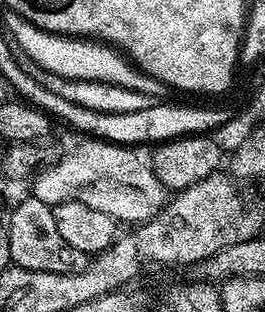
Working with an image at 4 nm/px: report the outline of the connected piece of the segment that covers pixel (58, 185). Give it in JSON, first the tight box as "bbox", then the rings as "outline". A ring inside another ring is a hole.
{"bbox":[31,139,167,223],"outline":[[[85,139],[78,147],[77,153],[65,153],[57,158],[53,164],[42,168],[32,178],[33,191],[31,197],[43,203],[56,207],[64,201],[81,201],[87,207],[95,207],[95,211],[103,211],[111,215],[118,223],[133,221],[144,223],[153,220],[167,204],[167,190],[161,180],[155,175],[152,160],[141,154],[142,150],[130,147],[128,144],[113,144],[109,140]]]}

